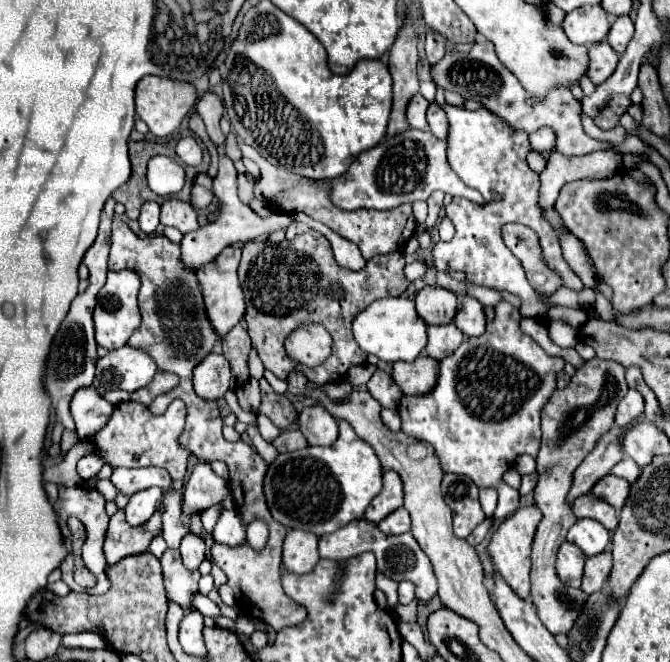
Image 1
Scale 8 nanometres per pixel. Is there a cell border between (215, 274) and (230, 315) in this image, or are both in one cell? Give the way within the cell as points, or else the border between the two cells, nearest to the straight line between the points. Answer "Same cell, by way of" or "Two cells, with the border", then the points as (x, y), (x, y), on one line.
Same cell, by way of (229, 295)

